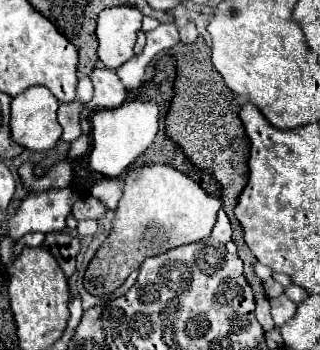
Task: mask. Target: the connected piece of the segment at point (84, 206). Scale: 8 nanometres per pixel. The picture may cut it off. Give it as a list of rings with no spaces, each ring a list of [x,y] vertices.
[[[92,195],[86,197],[86,199],[80,199],[78,203],[74,203],[74,209],[72,209],[72,215],[74,215],[76,221],[84,221],[84,219],[100,221],[100,219],[104,219],[106,213],[108,213],[108,207]]]

